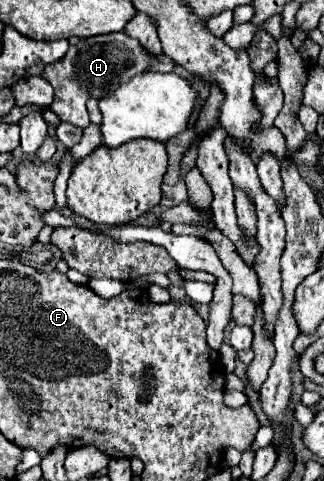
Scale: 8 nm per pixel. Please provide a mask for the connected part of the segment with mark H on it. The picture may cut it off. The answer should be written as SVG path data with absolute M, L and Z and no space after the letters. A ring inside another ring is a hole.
M114 32L114 34L102 34L84 38L78 44L70 46L66 56L54 64L44 66L42 76L52 84L54 88L54 102L52 112L62 120L70 122L78 128L86 128L90 124L90 116L86 110L86 102L96 98L102 100L110 92L118 88L118 84L124 84L128 80L128 74L132 76L144 74L150 64L154 62L154 54L142 48L142 44L128 36L126 32ZM132 68L132 70L130 70Z

